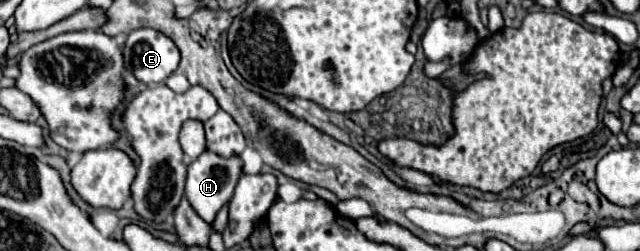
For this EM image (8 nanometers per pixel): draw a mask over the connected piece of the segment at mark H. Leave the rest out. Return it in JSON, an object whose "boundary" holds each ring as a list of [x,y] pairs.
{"boundary":[[[204,151],[200,157],[196,157],[190,165],[188,165],[188,175],[186,175],[186,189],[184,195],[190,201],[192,209],[196,209],[196,213],[200,213],[200,217],[204,217],[204,221],[208,221],[208,225],[214,223],[218,211],[224,207],[224,203],[232,197],[234,187],[238,183],[242,171],[242,161],[240,157],[232,157],[232,159],[224,159],[218,157],[216,153]]]}

